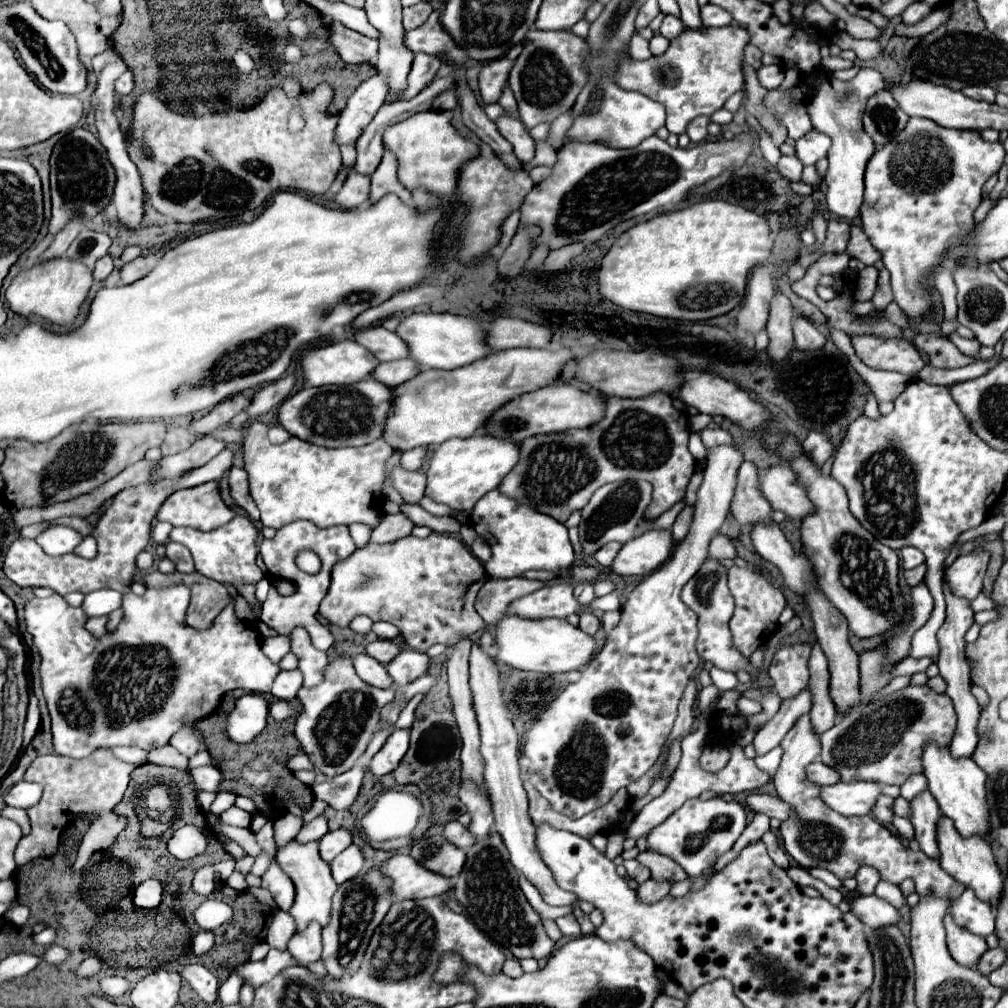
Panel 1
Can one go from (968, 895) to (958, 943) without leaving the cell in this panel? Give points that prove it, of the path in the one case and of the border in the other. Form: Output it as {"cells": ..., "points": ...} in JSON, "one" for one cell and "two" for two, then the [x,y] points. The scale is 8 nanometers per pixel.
{"cells":"two","points":[[948,913],[952,914],[953,920],[959,926],[966,928],[973,934],[985,937]]}

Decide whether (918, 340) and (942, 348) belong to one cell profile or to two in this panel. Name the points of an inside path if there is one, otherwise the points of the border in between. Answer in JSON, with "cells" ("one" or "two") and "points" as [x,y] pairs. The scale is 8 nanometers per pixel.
{"cells":"one","points":[[926,347]]}

